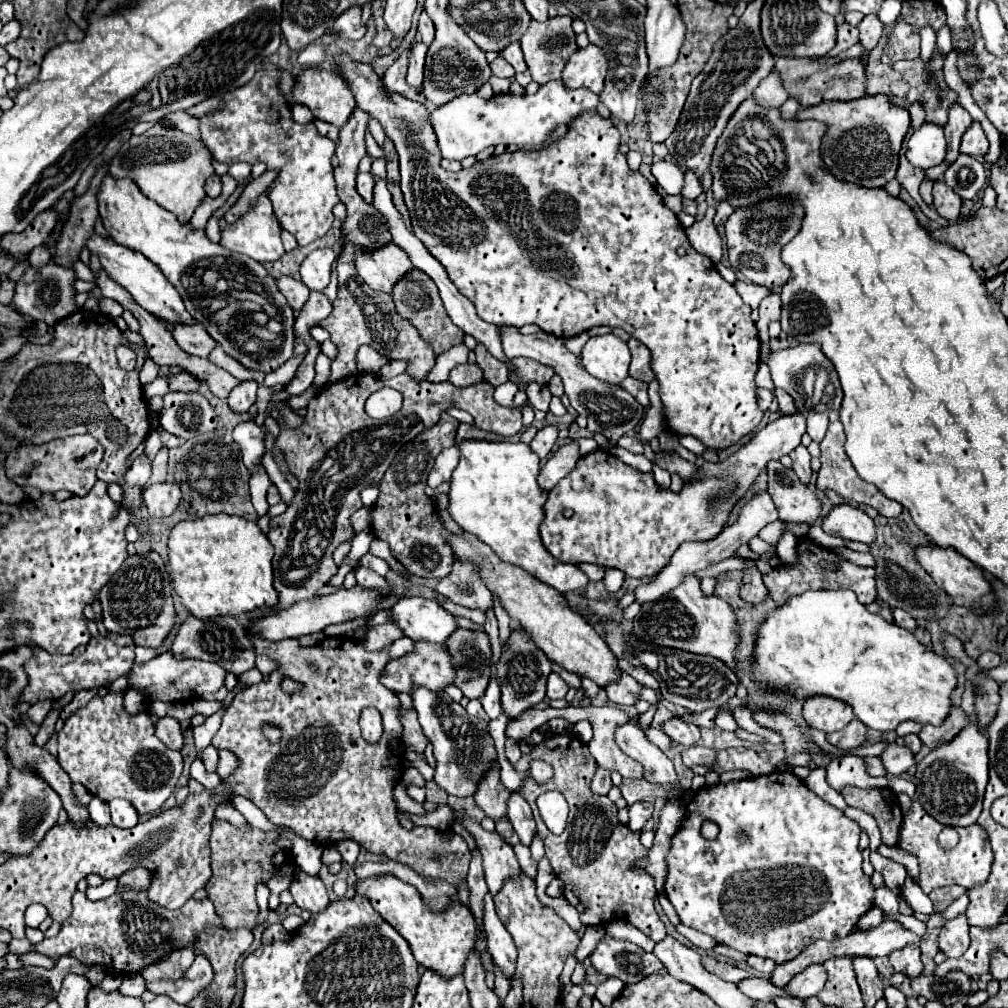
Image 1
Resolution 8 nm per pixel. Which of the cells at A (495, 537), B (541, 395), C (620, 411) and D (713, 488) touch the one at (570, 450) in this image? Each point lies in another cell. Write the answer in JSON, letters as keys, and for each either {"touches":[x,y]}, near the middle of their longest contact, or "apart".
{"A":{"touches":[537,482]},"B":"apart","C":"apart","D":{"touches":[565,475]}}

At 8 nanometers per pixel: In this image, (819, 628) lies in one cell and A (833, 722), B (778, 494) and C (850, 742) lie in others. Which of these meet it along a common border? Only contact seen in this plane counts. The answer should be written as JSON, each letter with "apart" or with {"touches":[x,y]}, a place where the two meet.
{"A":{"touches":[834,698]},"B":"apart","C":{"touches":[861,721]}}

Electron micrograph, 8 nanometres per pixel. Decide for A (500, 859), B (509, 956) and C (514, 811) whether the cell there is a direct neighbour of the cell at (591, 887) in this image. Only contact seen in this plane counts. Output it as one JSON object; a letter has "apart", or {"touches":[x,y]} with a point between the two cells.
{"A":"apart","B":"apart","C":{"touches":[530,809]}}

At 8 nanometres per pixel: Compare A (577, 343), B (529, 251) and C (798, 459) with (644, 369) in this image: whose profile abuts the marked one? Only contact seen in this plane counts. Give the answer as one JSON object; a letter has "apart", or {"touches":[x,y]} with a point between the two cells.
{"A":"apart","B":{"touches":[649,352]},"C":"apart"}

